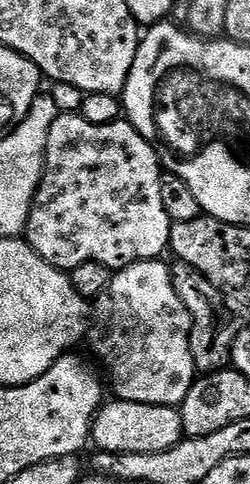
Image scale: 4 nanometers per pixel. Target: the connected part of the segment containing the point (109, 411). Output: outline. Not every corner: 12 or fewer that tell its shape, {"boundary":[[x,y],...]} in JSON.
{"boundary":[[108,401],[91,442],[111,455],[160,453],[185,438],[179,410]]}

